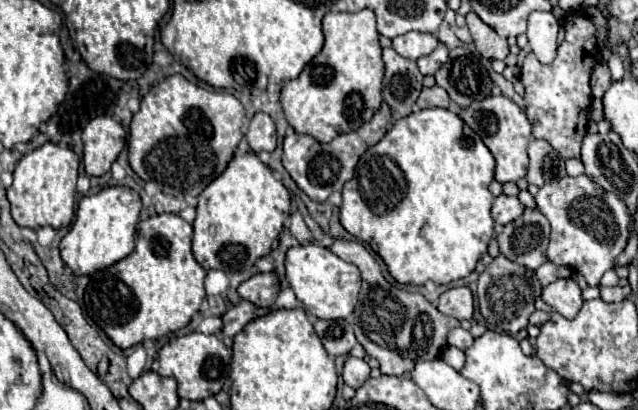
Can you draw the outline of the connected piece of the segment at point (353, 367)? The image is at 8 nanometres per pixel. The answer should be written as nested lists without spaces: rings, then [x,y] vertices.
[[[352,356],[346,358],[342,378],[344,378],[344,382],[346,382],[348,386],[358,388],[368,376],[370,376],[370,366],[368,366],[362,358],[352,358]]]

